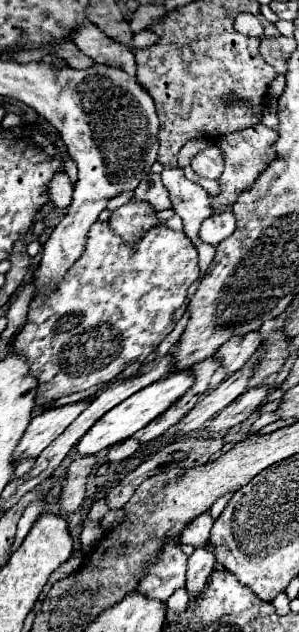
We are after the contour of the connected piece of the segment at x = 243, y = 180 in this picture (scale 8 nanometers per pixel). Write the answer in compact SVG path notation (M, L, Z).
M256 124L256 126L244 128L244 130L232 132L228 136L222 136L218 140L218 148L224 152L224 172L218 178L220 192L210 198L212 210L220 210L220 208L228 208L228 206L236 204L238 196L244 190L250 190L252 184L258 180L258 176L266 170L268 162L276 160L276 150L272 150L272 144L278 140L276 134L278 134L276 130L266 128L264 124Z

